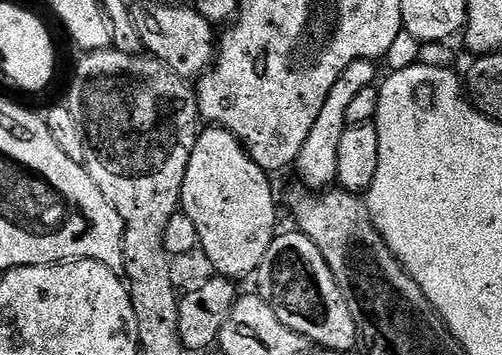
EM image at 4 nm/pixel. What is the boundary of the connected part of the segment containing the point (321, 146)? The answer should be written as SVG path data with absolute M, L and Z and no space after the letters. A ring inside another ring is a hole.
M355 61L342 71L338 83L330 87L330 95L326 95L326 103L322 103L322 112L318 114L318 120L314 122L314 128L310 130L310 135L306 143L302 143L302 151L298 155L294 169L300 172L300 177L312 188L312 191L324 191L336 181L338 171L338 142L342 139L344 130L348 128L346 123L346 107L362 91L362 87L376 85L377 62Z

